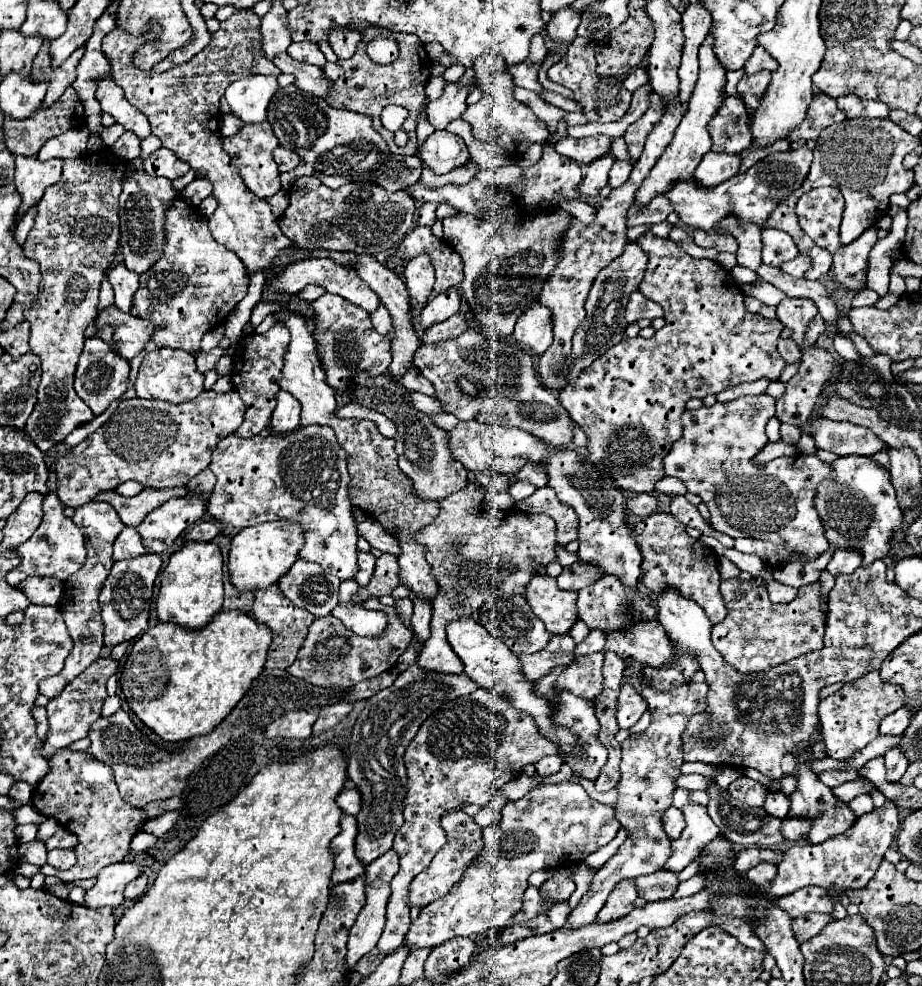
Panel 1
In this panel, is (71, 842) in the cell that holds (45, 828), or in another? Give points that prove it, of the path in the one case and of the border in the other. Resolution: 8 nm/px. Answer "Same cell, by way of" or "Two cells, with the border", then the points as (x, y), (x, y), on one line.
Two cells, with the border (46, 844), (46, 841), (50, 839), (50, 837), (53, 837), (58, 832), (58, 829), (60, 829), (61, 826)

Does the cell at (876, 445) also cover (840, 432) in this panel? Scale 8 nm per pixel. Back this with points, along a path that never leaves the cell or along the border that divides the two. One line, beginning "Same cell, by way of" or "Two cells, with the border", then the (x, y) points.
Same cell, by way of (858, 446)

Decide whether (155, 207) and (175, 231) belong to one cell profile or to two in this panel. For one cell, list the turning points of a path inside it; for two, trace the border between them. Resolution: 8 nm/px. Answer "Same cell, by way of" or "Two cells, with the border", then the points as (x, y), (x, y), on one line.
Two cells, with the border (139, 276), (149, 271), (154, 266), (154, 263), (162, 258), (167, 241), (165, 230), (166, 211), (170, 209), (174, 201), (181, 198)

